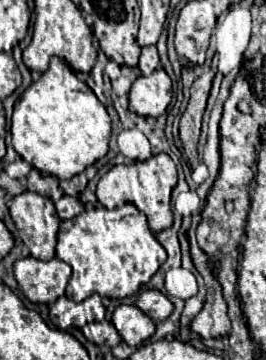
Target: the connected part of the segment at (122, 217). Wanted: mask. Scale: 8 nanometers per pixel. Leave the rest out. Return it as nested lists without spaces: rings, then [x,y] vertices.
[[[126,203],[118,209],[94,207],[80,217],[60,223],[56,257],[72,267],[66,295],[74,301],[84,301],[92,293],[110,299],[132,297],[166,261],[164,247],[150,231],[144,213]]]

